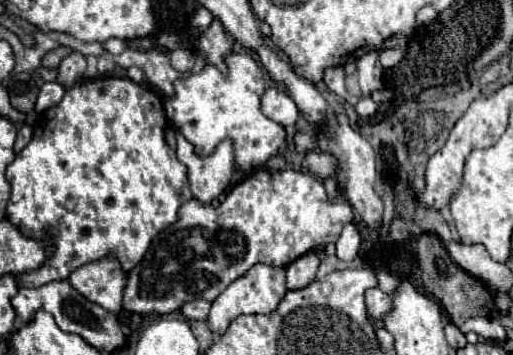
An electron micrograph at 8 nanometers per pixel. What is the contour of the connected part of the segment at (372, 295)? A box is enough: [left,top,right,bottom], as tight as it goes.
[366,287,394,319]

